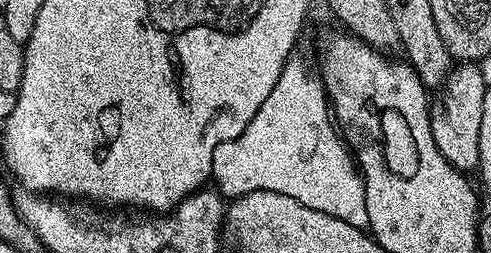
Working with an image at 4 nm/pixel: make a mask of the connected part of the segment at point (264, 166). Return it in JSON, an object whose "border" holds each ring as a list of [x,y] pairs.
{"border":[[[300,55],[287,59],[279,83],[271,87],[271,95],[263,99],[263,107],[255,111],[255,119],[247,123],[243,135],[215,147],[211,177],[226,199],[256,189],[275,191],[291,195],[311,211],[335,215],[356,229],[367,225],[365,179],[331,120],[331,106],[320,80],[309,74]]]}

